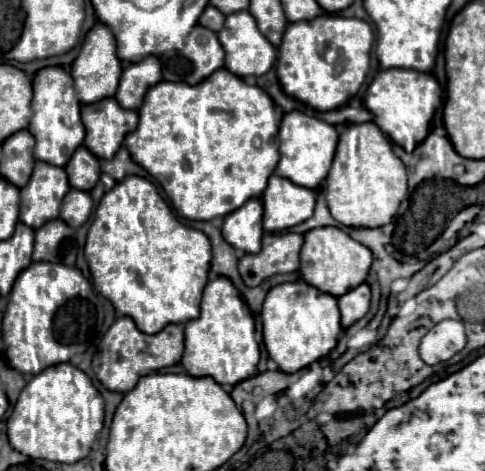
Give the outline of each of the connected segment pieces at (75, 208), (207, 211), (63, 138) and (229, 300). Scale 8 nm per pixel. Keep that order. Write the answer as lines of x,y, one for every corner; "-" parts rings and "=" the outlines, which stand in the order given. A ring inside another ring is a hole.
70,189
68,195
62,199
62,209
60,209
60,219
68,223
70,227
80,227
86,223
86,219
92,213
92,197
88,191
76,191
=
224,67
196,87
172,81
156,83
144,95
138,115
140,123
136,131
126,135
124,146
162,185
176,213
184,219
224,217
248,199
260,197
280,159
278,119
270,95
-
256,139
260,139
260,147
254,147
=
44,67
34,75
34,99
32,99
32,119
28,131
36,139
34,159
46,161
50,165
64,167
76,147
84,141
84,125
80,121
80,101
76,99
72,77
64,67
=
216,277
204,287
200,317
186,323
182,365
192,377
210,375
220,385
236,385
256,373
260,347
254,337
254,317
228,277

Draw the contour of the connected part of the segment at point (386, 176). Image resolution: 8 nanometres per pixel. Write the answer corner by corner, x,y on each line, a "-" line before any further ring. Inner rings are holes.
372,121
344,125
340,139
338,139
332,167
326,177
326,203
328,203
332,217
338,223
348,225
348,227
380,227
380,225
390,223
390,219
396,215
400,201
406,197
406,193
408,193
406,167
394,155
388,139
380,133
380,129

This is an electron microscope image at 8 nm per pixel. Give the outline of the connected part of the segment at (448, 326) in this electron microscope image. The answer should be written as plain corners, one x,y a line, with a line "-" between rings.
446,319
434,325
420,343
420,357
428,365
436,365
440,361
450,359
466,345
466,333
462,321

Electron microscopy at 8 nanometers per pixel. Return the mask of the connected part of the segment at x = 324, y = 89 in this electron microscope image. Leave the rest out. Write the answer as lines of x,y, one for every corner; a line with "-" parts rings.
324,13
310,21
288,23
278,47
276,63
276,73
284,93
314,107
316,111
340,107
358,93
366,79
372,41
372,27
356,17

